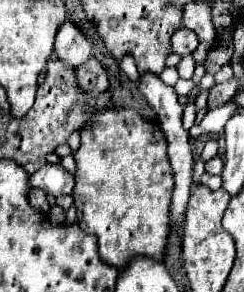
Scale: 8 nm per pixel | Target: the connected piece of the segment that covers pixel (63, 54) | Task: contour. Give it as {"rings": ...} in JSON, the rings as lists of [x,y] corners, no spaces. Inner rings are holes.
{"rings":[[[65,23],[55,39],[55,57],[71,69],[77,69],[91,57],[91,41],[79,31],[77,25]]]}

